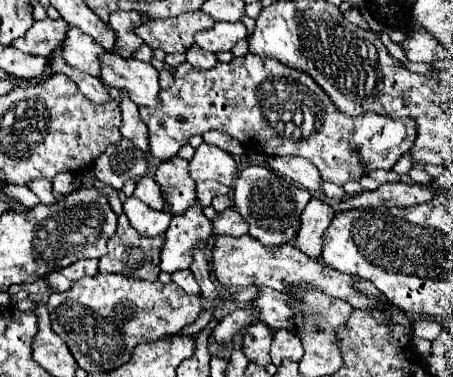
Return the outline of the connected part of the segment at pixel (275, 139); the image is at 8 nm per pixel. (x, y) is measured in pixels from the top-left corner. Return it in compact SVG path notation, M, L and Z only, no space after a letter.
M256 54L234 58L228 64L216 64L212 70L198 70L188 62L176 66L174 86L160 92L160 106L140 106L140 116L148 124L152 156L158 160L170 160L178 150L188 144L196 134L208 130L220 130L236 138L250 150L258 150L268 156L302 156L308 158L322 174L326 182L344 186L350 180L360 178L372 170L390 170L398 158L408 152L416 140L416 122L408 118L386 118L380 114L346 116L330 100L330 96L306 74L294 68L286 68L278 60L266 60Z

